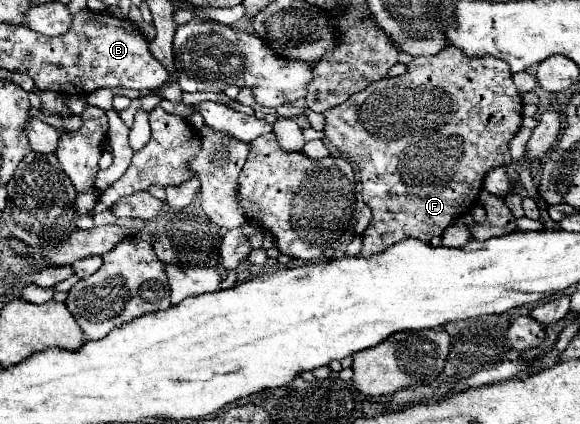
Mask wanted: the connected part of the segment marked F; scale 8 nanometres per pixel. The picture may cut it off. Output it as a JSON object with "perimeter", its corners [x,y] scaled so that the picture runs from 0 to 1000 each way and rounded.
{"perimeter":[[[767,111],[764,120],[757,120],[753,130],[740,130],[740,134],[712,134],[712,144],[702,153],[702,172],[688,177],[688,182],[664,182],[653,186],[640,200],[633,200],[626,215],[605,224],[595,243],[564,257],[560,271],[560,323],[567,328],[571,342],[578,342],[595,370],[602,370],[622,408],[622,432],[626,432],[626,469],[629,479],[643,493],[643,517],[636,526],[636,535],[626,545],[622,564],[626,564],[626,583],[622,583],[622,606],[640,606],[640,601],[653,601],[657,592],[664,592],[667,583],[674,583],[684,568],[716,559],[729,573],[740,573],[743,583],[757,583],[760,578],[760,559],[767,535],[778,531],[781,517],[788,517],[795,502],[809,498],[819,479],[822,465],[829,455],[833,441],[833,417],[840,413],[843,399],[860,394],[860,389],[874,389],[881,384],[881,366],[878,366],[878,333],[884,328],[884,318],[895,309],[902,271],[902,233],[898,219],[891,215],[888,196],[884,196],[884,177],[878,167],[878,153],[864,139],[853,134],[833,134],[822,144],[805,144],[805,134],[795,134],[788,125],[788,116],[774,116]]]}

